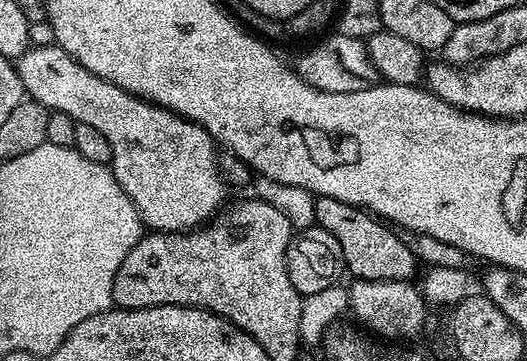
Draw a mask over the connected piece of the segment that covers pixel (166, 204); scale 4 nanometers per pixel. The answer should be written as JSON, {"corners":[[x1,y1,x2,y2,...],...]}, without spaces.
{"corners":[[31,45,17,59,24,92,35,102,45,105,48,111,60,111,73,117,76,123,94,125,98,131,105,133,111,150,109,166,114,171,121,189,125,189,125,193,138,209,139,218,144,224,152,232,194,231,195,228,214,220,224,206,223,198,229,192,229,187,220,171,221,155,217,150,217,144,207,130,169,109,159,107,149,99,141,99,121,89,108,79,89,73,89,69,85,69,85,65,81,65,72,55,65,53,63,47,50,46]]}

